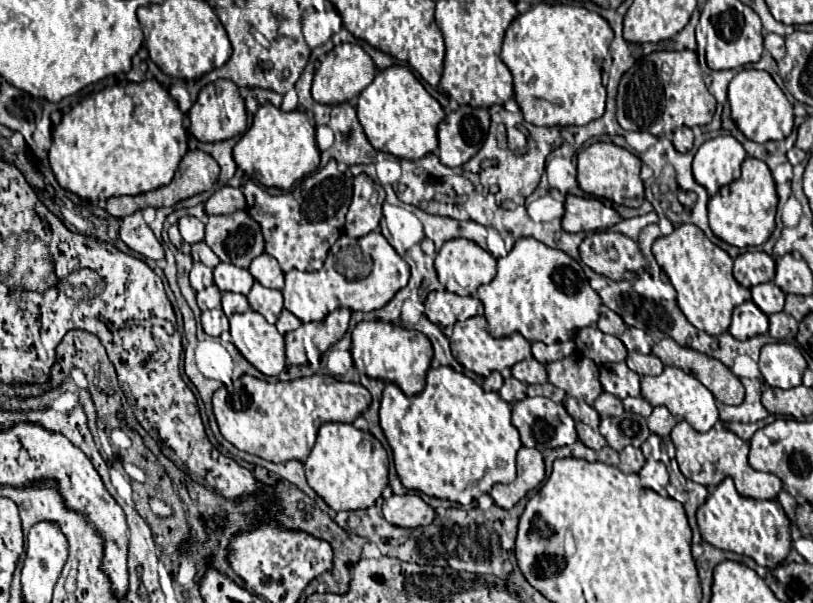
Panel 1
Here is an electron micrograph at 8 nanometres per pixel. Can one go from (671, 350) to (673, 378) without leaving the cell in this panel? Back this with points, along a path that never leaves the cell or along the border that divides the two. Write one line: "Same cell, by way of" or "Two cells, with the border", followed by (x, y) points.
Two cells, with the border (664, 366), (678, 367), (685, 371), (685, 373), (693, 375), (695, 379), (698, 379), (713, 393), (718, 403)

